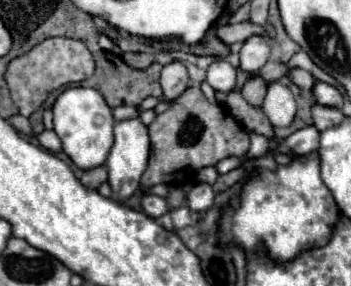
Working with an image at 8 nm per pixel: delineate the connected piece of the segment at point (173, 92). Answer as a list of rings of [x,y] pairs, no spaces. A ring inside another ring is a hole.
[[[172,62],[172,64],[164,66],[162,76],[160,76],[160,86],[162,86],[162,94],[166,100],[178,98],[188,88],[188,72],[186,72],[184,64]]]

